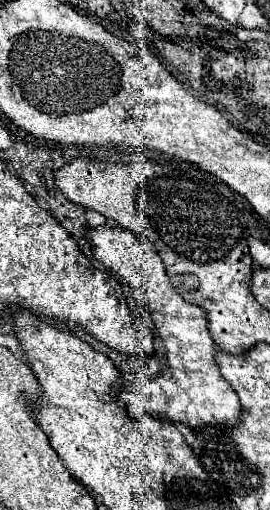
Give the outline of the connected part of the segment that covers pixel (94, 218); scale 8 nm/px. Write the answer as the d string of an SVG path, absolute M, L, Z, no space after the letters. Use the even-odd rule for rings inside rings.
M84 208L84 216L86 216L86 224L88 228L98 228L98 226L106 226L106 218L96 211Z

